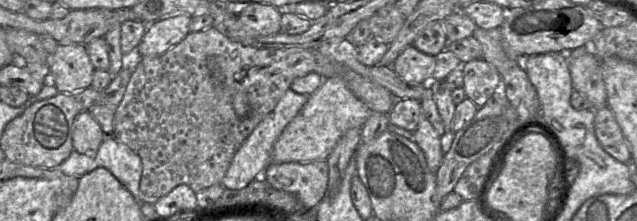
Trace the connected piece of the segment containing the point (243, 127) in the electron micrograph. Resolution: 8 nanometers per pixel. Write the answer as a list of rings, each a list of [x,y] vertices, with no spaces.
[[[216,25],[202,31],[189,32],[180,43],[161,55],[141,58],[133,55],[129,57],[129,59],[131,61],[131,65],[133,65],[133,71],[127,84],[124,96],[115,110],[112,137],[127,145],[131,150],[136,152],[141,159],[142,175],[139,184],[138,200],[141,204],[148,203],[154,205],[161,197],[167,195],[175,187],[181,184],[189,186],[195,194],[215,184],[221,184],[221,181],[224,178],[237,150],[253,132],[257,125],[274,110],[285,92],[288,89],[291,89],[292,82],[298,77],[303,77],[311,72],[315,72],[323,78],[341,78],[358,99],[366,104],[369,109],[376,112],[389,113],[396,101],[392,93],[383,86],[361,76],[346,65],[322,55],[317,49],[280,49],[245,46],[239,42],[231,40],[227,37],[226,33],[220,27],[216,27]]]

